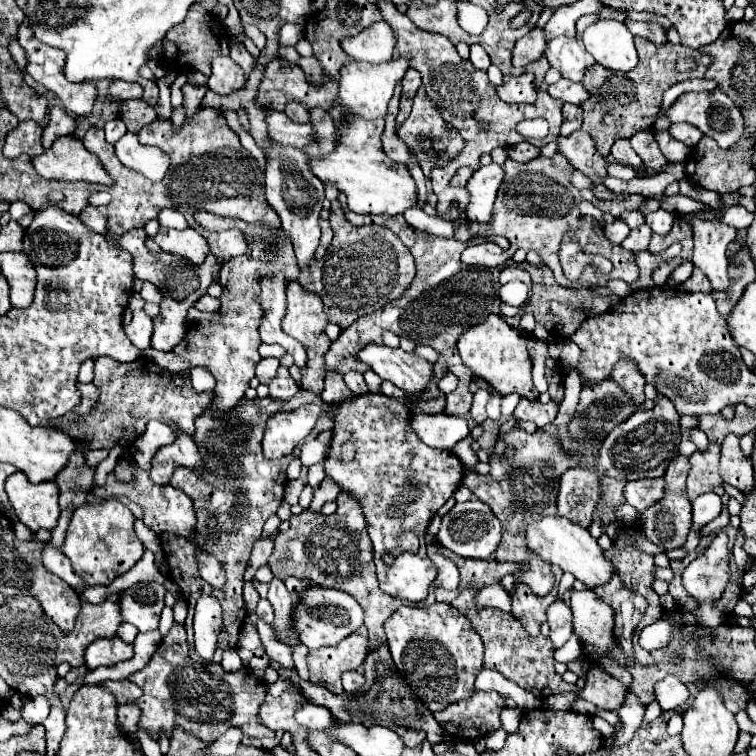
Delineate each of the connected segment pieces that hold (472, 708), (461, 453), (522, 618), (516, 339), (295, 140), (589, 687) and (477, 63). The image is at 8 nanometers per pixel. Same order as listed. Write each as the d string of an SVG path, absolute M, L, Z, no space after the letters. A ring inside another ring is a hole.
M475 692L469 700L455 702L435 714L441 728L457 740L481 740L501 728L499 714L505 698L499 692Z
M477 425L471 430L471 433L467 438L465 438L461 442L458 442L453 447L452 452L457 455L457 457L463 464L467 466L473 466L474 464L479 462L470 445L475 441L477 437L481 436L483 432L484 430L482 426Z
M553 566L555 586L553 586L553 590L547 596L533 594L531 588L525 586L525 584L517 584L513 588L511 614L513 614L513 618L517 618L523 624L523 628L525 628L525 632L529 632L529 636L537 636L539 634L539 628L545 622L545 610L557 598L557 586L559 586L561 574L563 572L557 566Z
M489 314L485 322L471 326L467 332L461 334L457 348L463 362L473 370L473 374L485 378L493 386L493 390L499 392L501 396L513 392L525 398L539 396L539 392L531 382L531 356L527 352L523 332L517 330L515 326L509 326L501 316Z
M267 110L267 124L269 124L269 136L283 146L295 146L303 150L307 144L317 140L317 136L313 134L311 122L297 124L289 120L285 112Z
M593 666L587 672L587 684L581 692L581 698L603 710L619 710L625 700L625 692L627 690L623 684L605 674L599 666Z
M473 44L473 46L471 46L471 56L469 56L469 60L473 62L475 68L481 68L481 70L487 70L489 64L491 64L487 52L485 52L479 44Z

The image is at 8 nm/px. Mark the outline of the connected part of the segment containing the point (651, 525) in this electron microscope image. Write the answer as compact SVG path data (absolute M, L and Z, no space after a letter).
M677 456L667 472L665 472L665 482L667 482L667 488L665 488L665 498L661 502L657 502L655 506L647 508L645 510L645 516L643 516L643 532L645 536L655 542L655 544L661 544L665 550L671 550L671 548L681 548L685 544L685 538L687 538L687 532L691 528L691 502L687 498L687 490L685 490L685 480L687 480L687 472L689 472L689 458L687 456Z

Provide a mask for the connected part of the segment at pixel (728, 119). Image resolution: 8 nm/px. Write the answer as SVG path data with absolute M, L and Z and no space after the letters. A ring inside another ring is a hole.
M715 90L715 92L687 92L687 94L679 96L671 108L663 110L663 114L669 118L671 124L687 122L687 124L699 128L705 136L713 138L719 144L721 150L733 148L745 134L745 122L743 122L741 110L721 90Z

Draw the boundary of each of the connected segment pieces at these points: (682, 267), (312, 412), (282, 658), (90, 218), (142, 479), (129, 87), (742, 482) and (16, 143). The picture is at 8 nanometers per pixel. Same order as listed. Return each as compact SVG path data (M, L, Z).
M689 260L681 262L681 264L679 264L679 268L673 272L675 282L677 282L677 284L683 284L683 282L685 282L685 280L691 276L691 270L693 270L693 264L691 264Z
M305 404L291 412L273 414L263 438L263 456L275 460L293 452L295 444L305 440L313 430L319 412L317 404Z
M263 620L257 622L257 630L259 630L259 636L261 636L261 644L263 644L263 650L267 652L267 656L271 660L281 662L283 666L293 666L293 660L291 660L291 648L285 646L285 644L279 644L271 632L271 626L265 624Z
M83 208L79 212L79 218L95 232L107 234L107 222L105 222L105 208Z
M137 466L137 472L135 472L135 482L133 484L123 484L119 480L115 480L113 474L107 476L107 484L105 488L95 488L93 490L97 496L127 496L131 498L133 502L137 502L143 512L145 512L145 526L151 528L155 534L163 534L163 532L169 532L169 534L175 534L175 536L185 536L189 540L195 538L195 524L197 524L197 518L195 518L195 512L193 512L193 502L189 500L189 496L185 496L181 490L177 488L171 488L171 486L157 486L151 482L149 478L149 472L141 470Z
M115 80L109 88L113 100L129 100L129 98L141 98L143 96L143 88L141 84L133 84L133 82L123 82L123 80Z
M729 434L721 446L721 464L719 464L719 474L725 484L737 488L743 494L753 492L755 488L755 478L753 478L753 466L749 460L743 458L739 438Z
M33 120L19 122L19 126L7 134L3 154L7 158L17 158L19 154L39 156L43 152L41 132L43 132L43 128Z

